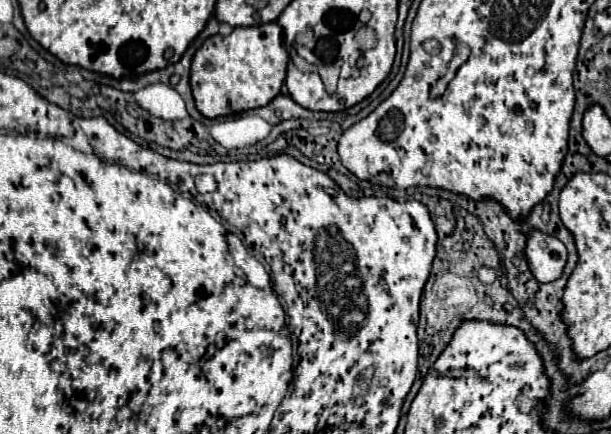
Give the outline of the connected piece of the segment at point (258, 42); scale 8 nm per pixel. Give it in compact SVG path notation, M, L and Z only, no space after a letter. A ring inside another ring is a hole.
M268 23L260 27L236 27L230 35L214 35L204 41L192 59L190 87L196 109L208 117L238 115L268 105L286 79L288 51L282 41L282 27Z

